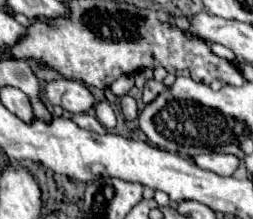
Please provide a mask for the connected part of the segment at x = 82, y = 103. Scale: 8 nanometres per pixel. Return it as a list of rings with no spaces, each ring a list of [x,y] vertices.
[[[54,80],[44,86],[44,100],[50,106],[62,106],[70,114],[88,112],[94,108],[96,100],[88,86],[80,80]]]

